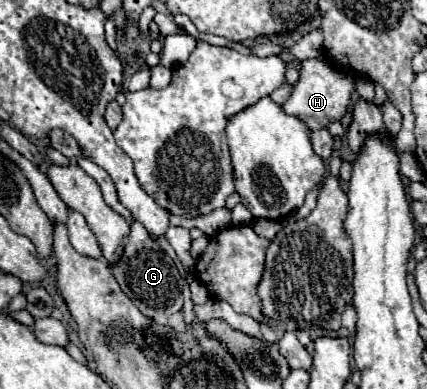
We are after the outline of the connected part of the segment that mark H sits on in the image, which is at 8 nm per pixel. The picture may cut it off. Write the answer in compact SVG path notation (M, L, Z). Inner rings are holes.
M310 58L302 62L300 68L300 80L292 86L292 94L282 104L282 110L290 116L298 116L310 130L322 130L330 122L340 120L346 114L350 94L354 90L354 80L340 78L330 66L320 62L318 58Z

